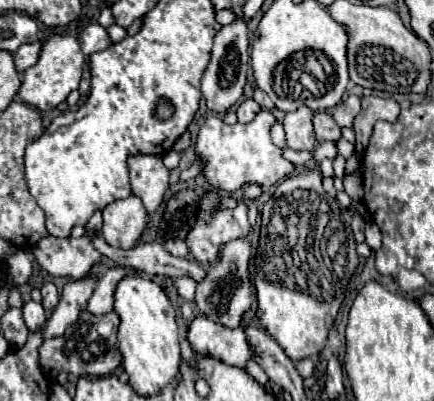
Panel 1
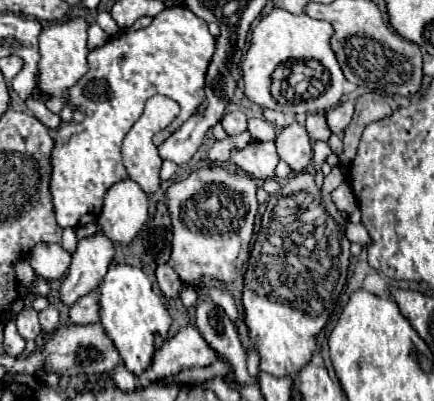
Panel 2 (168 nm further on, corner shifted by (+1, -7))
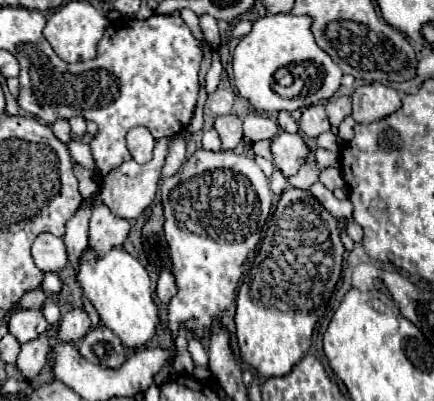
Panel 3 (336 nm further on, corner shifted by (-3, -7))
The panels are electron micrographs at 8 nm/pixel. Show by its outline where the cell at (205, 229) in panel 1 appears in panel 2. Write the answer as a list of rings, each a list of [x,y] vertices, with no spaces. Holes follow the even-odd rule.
[[[202,167],[188,175],[188,179],[172,183],[168,187],[168,209],[172,215],[172,261],[174,271],[186,285],[200,285],[200,279],[210,277],[224,283],[232,283],[240,265],[248,259],[250,241],[254,235],[254,217],[258,213],[256,181],[242,171],[230,171],[224,167]]]

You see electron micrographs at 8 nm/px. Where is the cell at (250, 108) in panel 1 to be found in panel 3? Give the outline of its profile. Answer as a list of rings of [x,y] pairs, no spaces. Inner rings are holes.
[[[236,115],[216,117],[214,129],[220,135],[222,149],[234,149],[242,141],[242,119]]]

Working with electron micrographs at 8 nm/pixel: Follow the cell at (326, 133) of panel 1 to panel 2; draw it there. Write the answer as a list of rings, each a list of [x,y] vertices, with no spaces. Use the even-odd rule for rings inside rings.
[[[314,113],[314,115],[308,115],[306,119],[306,131],[310,135],[312,141],[328,141],[332,131],[324,119],[322,113]]]

